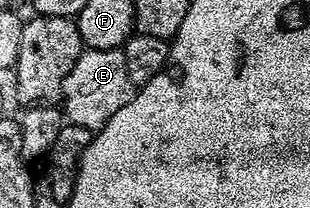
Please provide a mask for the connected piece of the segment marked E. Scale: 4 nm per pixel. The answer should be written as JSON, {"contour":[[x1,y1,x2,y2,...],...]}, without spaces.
{"contour":[[89,48,81,52,78,62,66,74,62,93,62,111,67,123,86,126,98,130,134,95,134,85,130,82,130,74,126,74,126,58,118,48,110,50,94,50]]}

